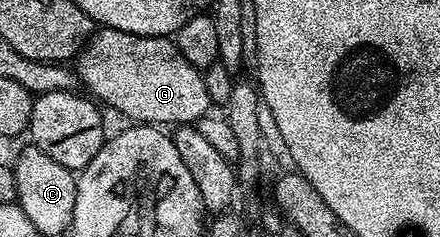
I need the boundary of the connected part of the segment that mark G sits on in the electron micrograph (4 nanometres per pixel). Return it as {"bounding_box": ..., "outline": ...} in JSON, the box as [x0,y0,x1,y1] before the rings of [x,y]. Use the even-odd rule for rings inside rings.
{"bounding_box":[75,27,211,125],"outline":[[[101,27],[89,36],[88,43],[76,56],[75,75],[85,82],[84,90],[94,100],[100,101],[106,108],[114,107],[121,115],[137,125],[193,125],[198,119],[210,114],[211,104],[207,97],[207,85],[204,74],[179,53],[176,42],[164,35],[132,35],[119,29]]]}

